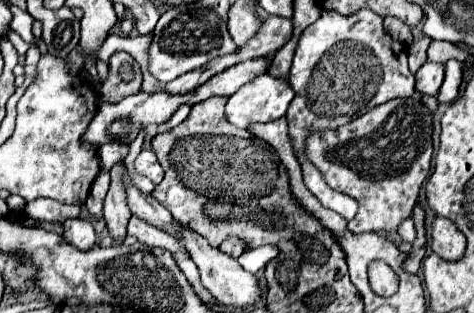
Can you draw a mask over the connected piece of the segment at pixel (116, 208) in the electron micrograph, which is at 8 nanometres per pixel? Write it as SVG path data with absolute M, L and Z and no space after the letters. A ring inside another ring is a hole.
M117 161L109 173L111 173L111 187L105 197L105 207L103 207L105 223L111 231L111 237L123 241L127 235L125 227L131 217L131 211L127 207L127 197L125 197L125 183L123 183L125 165L123 165L123 161Z

